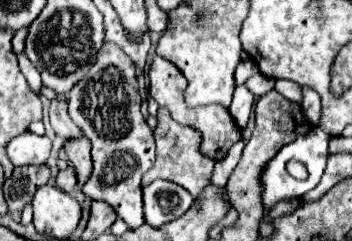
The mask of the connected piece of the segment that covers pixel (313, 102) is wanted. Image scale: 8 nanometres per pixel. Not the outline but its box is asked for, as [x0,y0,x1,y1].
[302,89,322,125]

